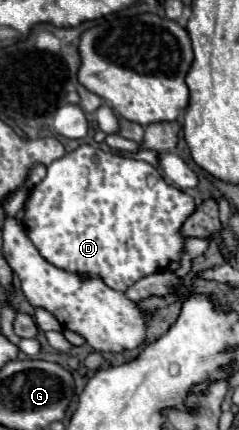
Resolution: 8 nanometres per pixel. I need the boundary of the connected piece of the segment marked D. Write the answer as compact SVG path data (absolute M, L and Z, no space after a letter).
M81 145L73 153L53 161L47 167L47 177L31 189L23 225L37 251L51 265L85 279L103 279L115 291L127 291L139 279L161 273L169 263L179 261L185 239L179 227L193 211L195 199L169 185L157 167L131 157L105 153L99 147Z

